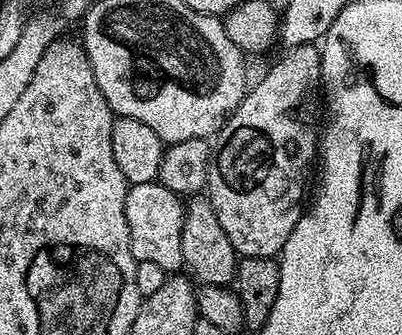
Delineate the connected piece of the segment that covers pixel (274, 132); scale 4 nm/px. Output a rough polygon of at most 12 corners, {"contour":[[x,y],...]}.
{"contour":[[297,45],[215,134],[206,196],[276,257],[318,157],[320,50]]}

